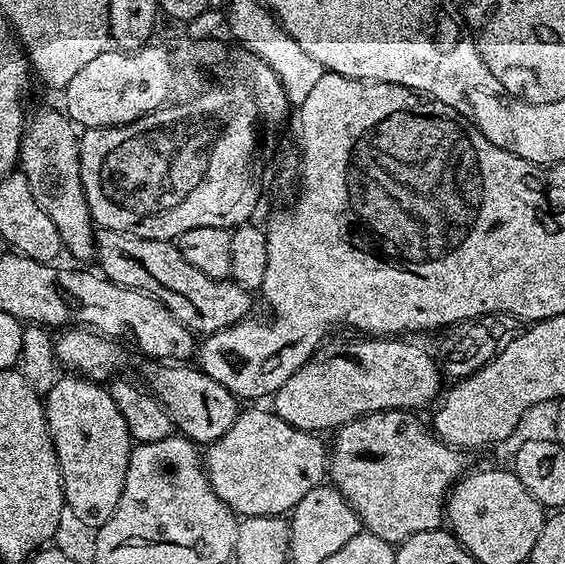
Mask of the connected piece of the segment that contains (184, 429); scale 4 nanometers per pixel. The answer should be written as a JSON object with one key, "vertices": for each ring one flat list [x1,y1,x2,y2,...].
{"vertices":[[160,365,152,375,150,390,158,402,170,413,173,428,185,439,197,445,218,441,230,425,234,425,238,414,237,400,218,381,192,365]]}

